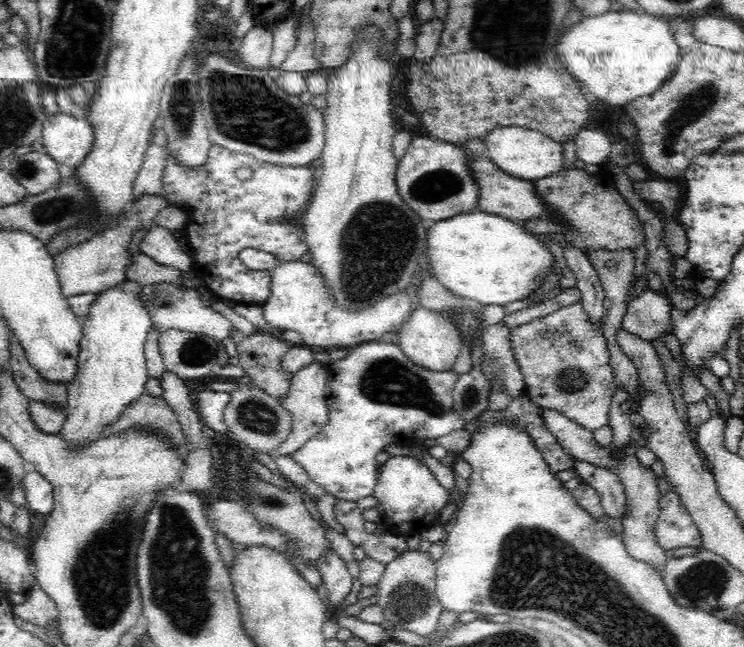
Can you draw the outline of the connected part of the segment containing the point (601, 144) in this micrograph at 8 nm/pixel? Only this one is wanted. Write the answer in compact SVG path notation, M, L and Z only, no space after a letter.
M582 129L576 140L576 154L584 164L605 164L610 154L611 143L606 133L600 130Z

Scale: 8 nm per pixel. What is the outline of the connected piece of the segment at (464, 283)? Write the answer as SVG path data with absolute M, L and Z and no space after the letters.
M478 211L459 214L433 223L428 232L427 249L429 268L433 277L455 296L472 298L481 305L500 304L523 300L538 286L552 270L554 257L546 247L521 223L515 223L497 214Z

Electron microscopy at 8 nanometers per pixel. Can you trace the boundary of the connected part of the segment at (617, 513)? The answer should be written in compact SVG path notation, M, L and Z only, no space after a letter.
M575 459L573 470L581 482L596 489L605 516L622 520L622 515L626 512L626 495L616 472L578 459Z

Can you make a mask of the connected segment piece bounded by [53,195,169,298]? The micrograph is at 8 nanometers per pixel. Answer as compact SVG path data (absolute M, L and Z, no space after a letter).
M142 195L132 200L132 204L123 212L123 217L120 217L112 228L106 228L90 240L70 246L64 252L56 254L53 259L62 294L66 298L82 293L98 294L123 282L126 279L125 268L128 265L128 245L134 236L134 230L148 229L155 224L154 218L166 206L169 206L169 202L162 195Z

